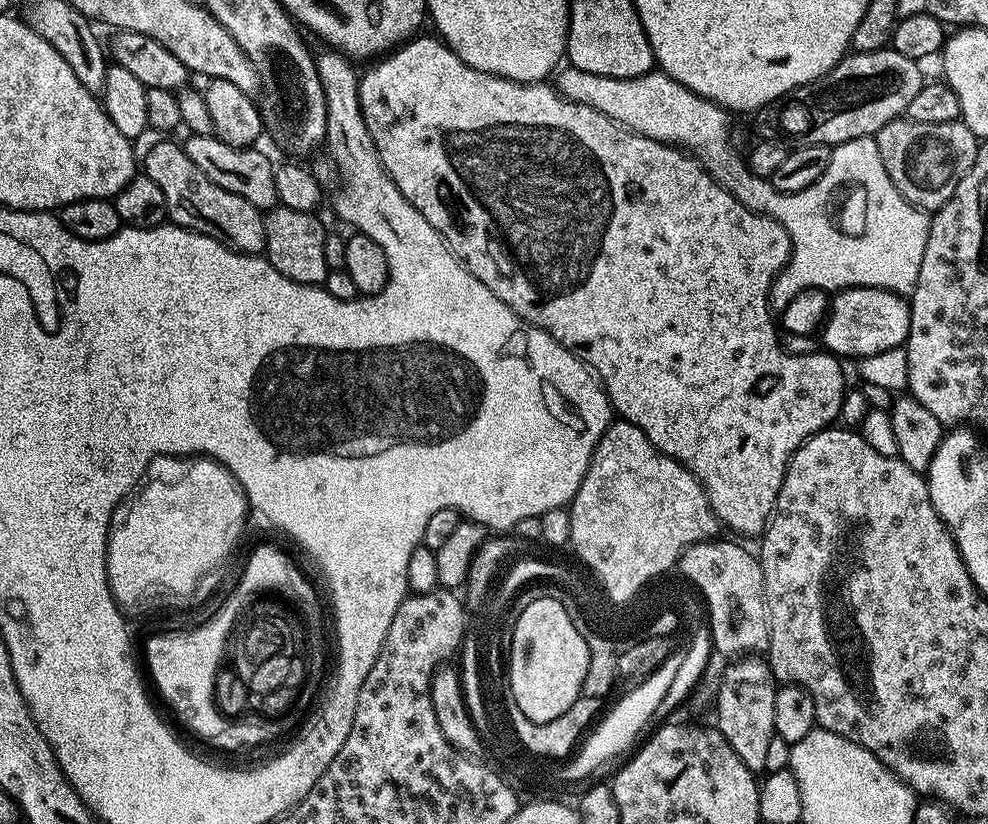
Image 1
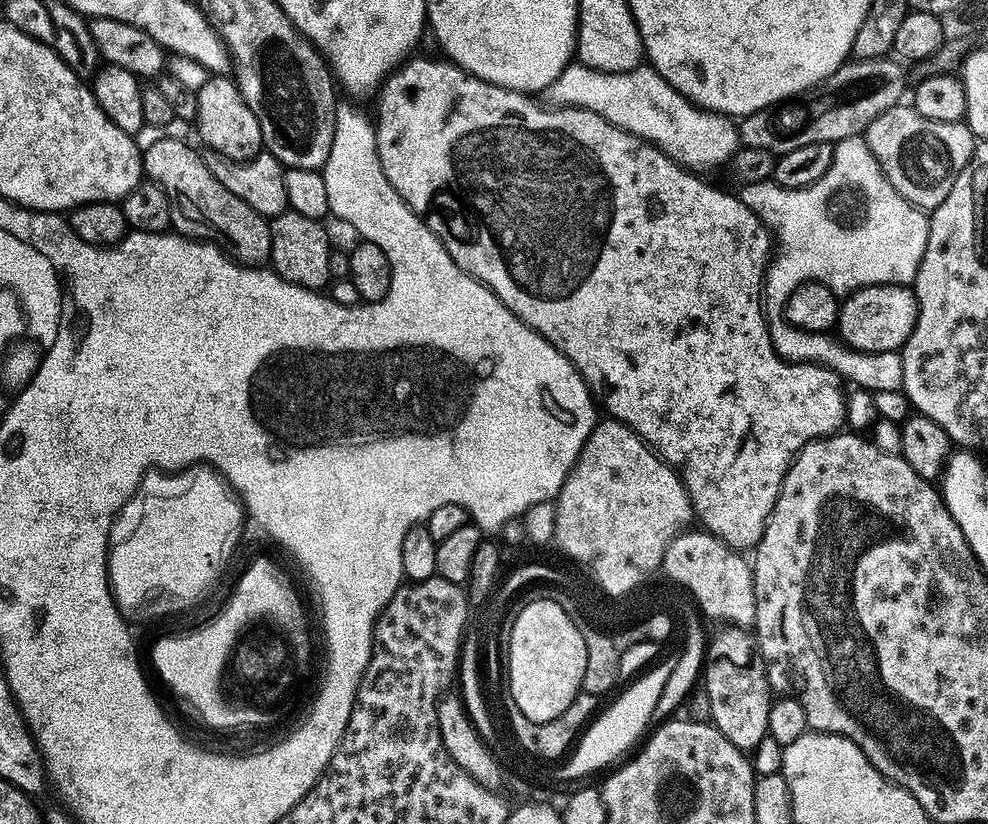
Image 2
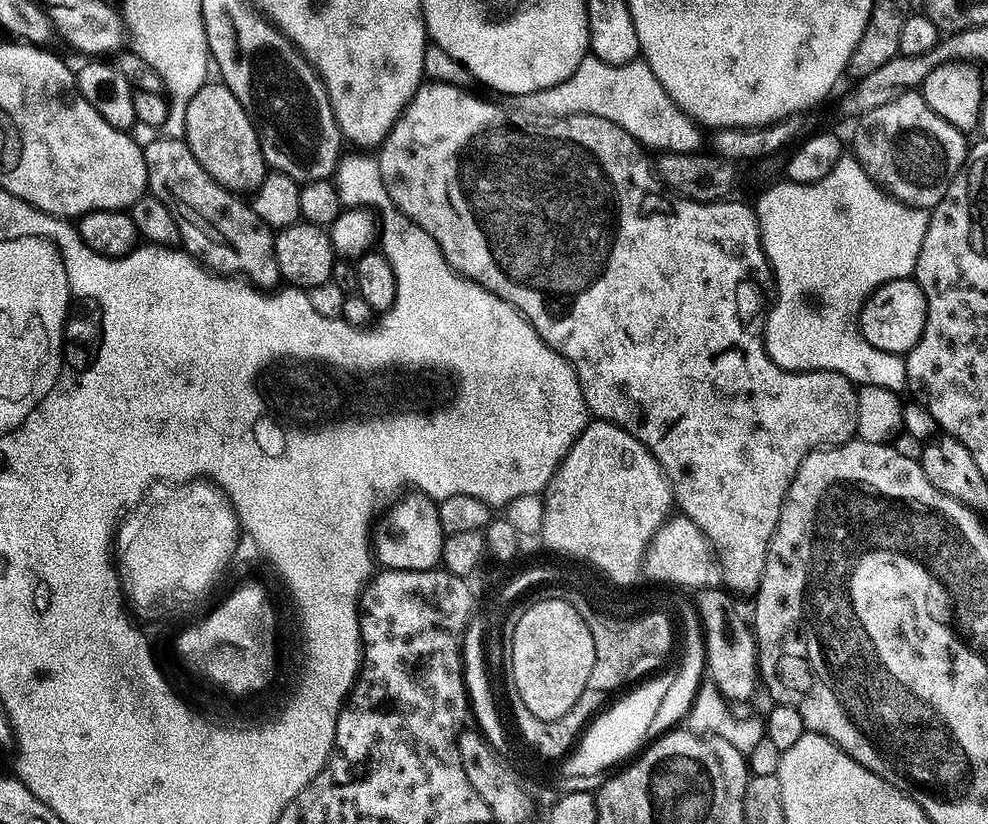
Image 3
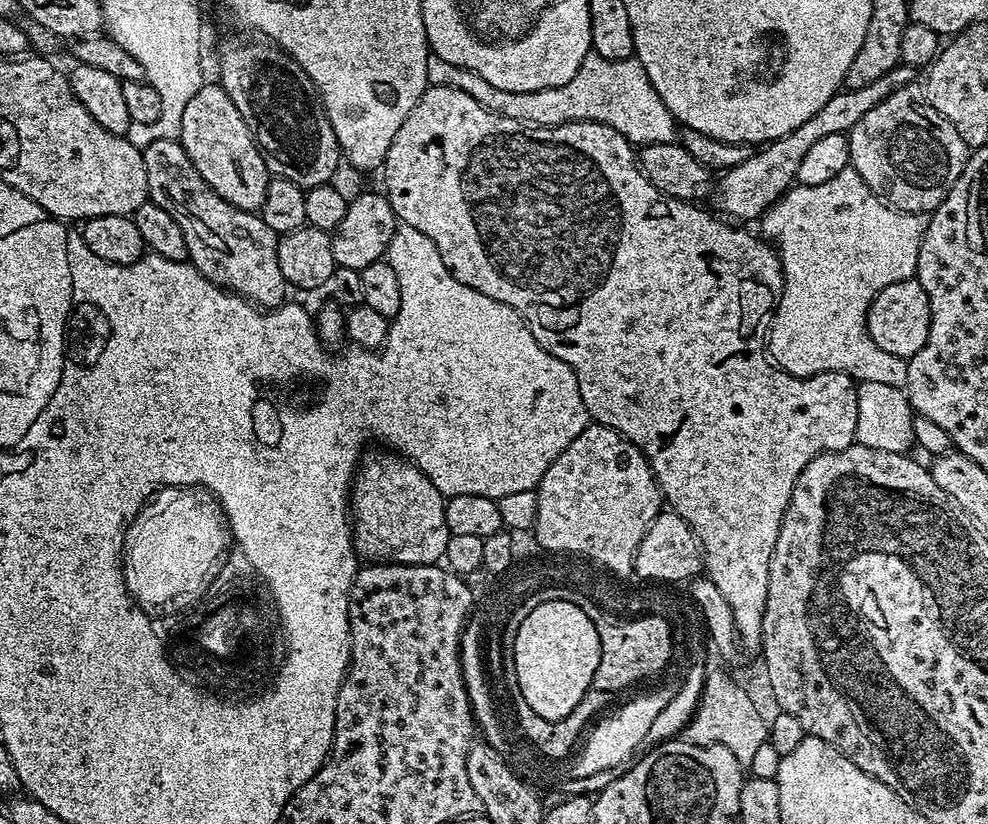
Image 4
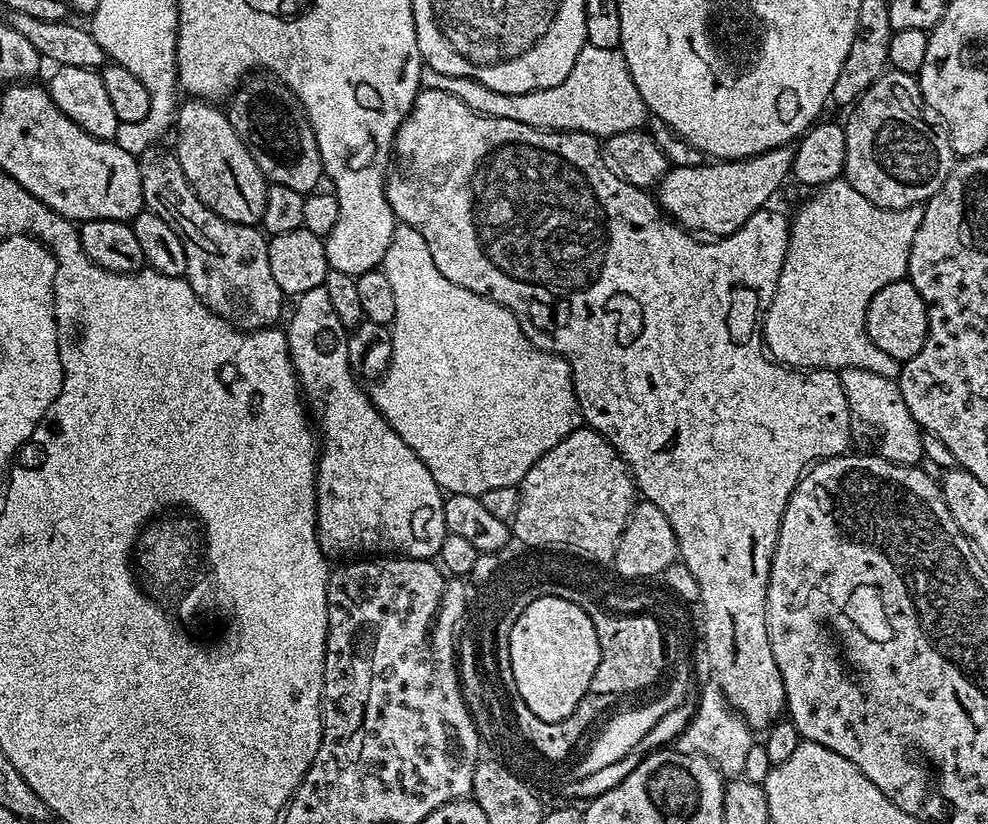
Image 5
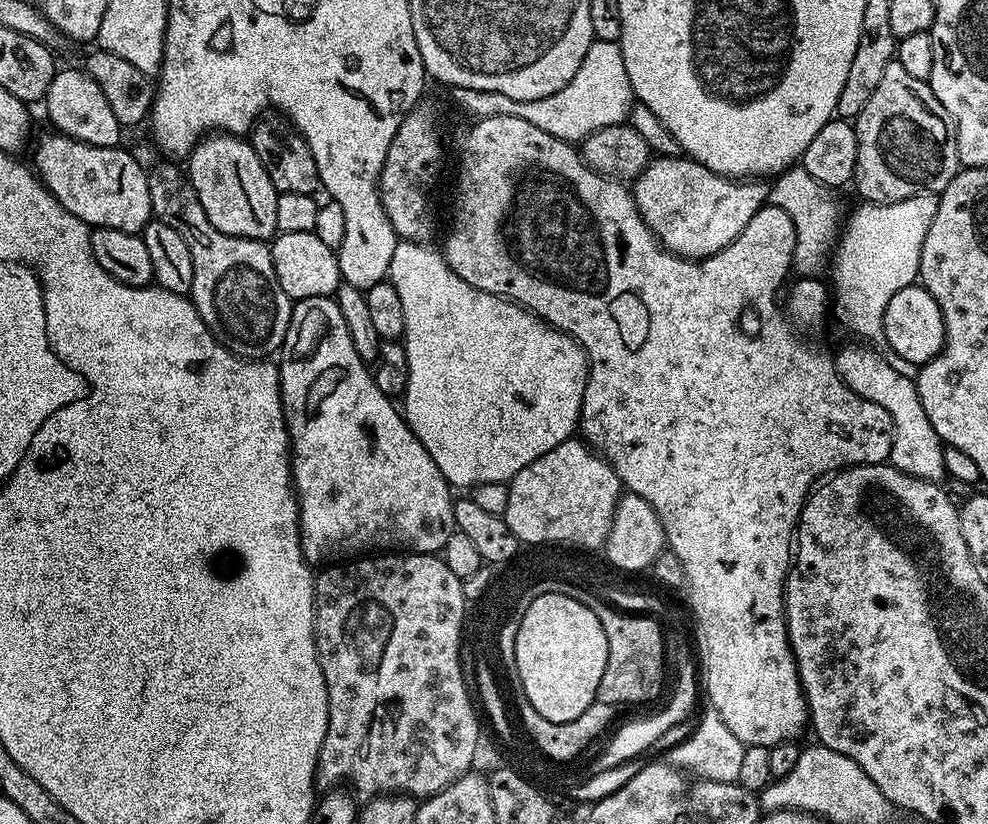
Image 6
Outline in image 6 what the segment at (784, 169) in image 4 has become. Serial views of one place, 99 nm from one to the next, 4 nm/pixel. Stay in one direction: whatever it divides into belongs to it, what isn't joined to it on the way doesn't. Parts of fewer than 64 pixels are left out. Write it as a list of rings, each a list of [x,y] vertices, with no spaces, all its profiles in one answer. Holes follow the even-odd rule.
[[[680,154],[657,155],[649,160],[648,165],[640,171],[640,175],[635,177],[633,184],[636,185],[631,185],[630,188],[632,199],[635,200],[636,209],[648,224],[648,228],[663,247],[676,256],[683,256],[686,260],[704,260],[730,246],[730,242],[734,242],[734,238],[738,238],[738,234],[746,230],[750,218],[754,218],[754,214],[765,207],[770,191],[769,185],[759,179],[737,182],[735,179],[719,176],[699,164],[697,160],[685,158]]]

